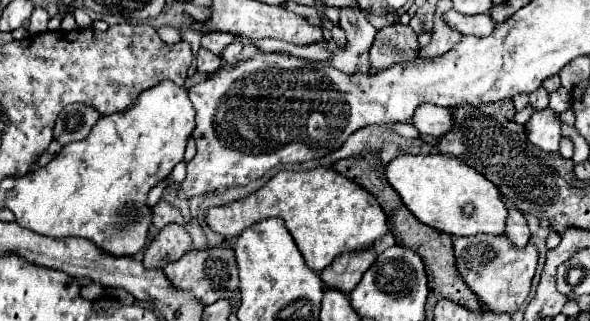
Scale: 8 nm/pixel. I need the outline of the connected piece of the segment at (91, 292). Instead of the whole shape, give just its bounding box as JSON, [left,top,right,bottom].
[82,282,104,300]

